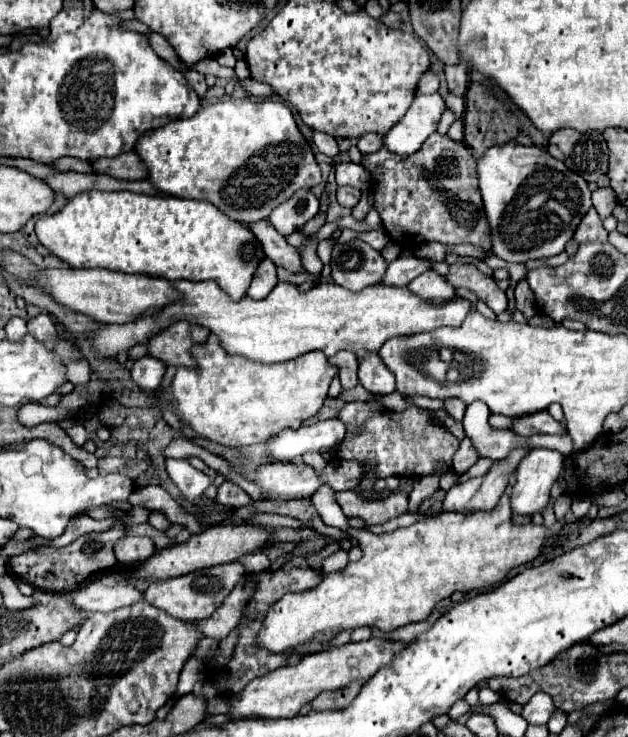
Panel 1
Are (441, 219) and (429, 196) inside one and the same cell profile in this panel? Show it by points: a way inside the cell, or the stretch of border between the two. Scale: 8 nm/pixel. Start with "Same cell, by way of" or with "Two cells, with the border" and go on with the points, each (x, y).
Same cell, by way of (436, 209)

